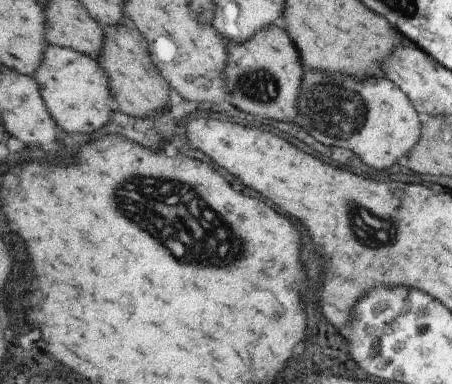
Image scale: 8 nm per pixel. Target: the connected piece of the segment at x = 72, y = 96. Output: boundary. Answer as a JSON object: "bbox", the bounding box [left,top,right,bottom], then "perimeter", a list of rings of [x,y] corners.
{"bbox":[33,44,111,134],"perimeter":[[[47,44],[46,50],[42,50],[40,68],[36,68],[33,74],[48,114],[64,132],[90,134],[108,122],[111,112],[108,106],[111,97],[108,78],[93,56]]]}

